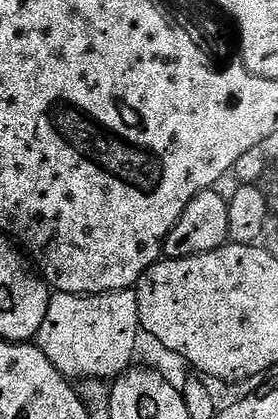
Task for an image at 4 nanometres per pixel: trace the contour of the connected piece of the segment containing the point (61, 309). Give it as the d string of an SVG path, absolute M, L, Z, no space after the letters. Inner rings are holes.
M134 289L116 293L51 293L45 323L37 338L39 350L68 379L108 377L114 379L132 368L135 343L141 335L139 308Z

